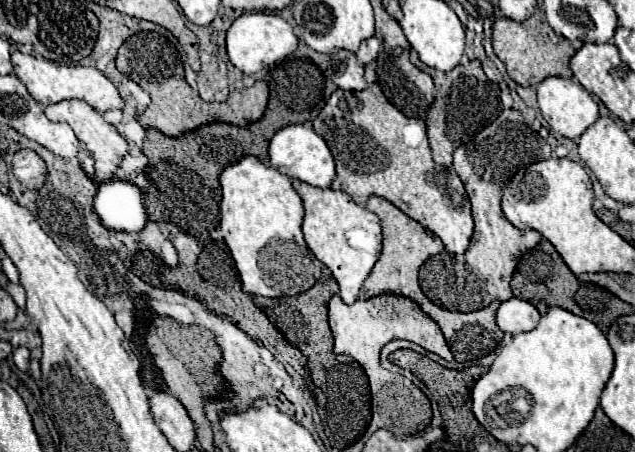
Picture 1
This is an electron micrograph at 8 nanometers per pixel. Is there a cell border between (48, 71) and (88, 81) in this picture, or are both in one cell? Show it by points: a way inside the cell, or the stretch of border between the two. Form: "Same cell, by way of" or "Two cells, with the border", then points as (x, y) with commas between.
Same cell, by way of (68, 81)

